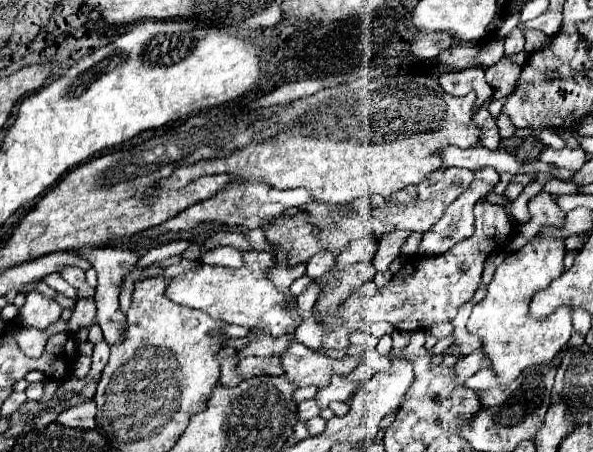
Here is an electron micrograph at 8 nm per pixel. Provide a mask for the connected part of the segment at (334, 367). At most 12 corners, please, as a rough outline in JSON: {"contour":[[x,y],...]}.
{"contour":[[290,342],[280,360],[298,388],[324,388],[354,370],[354,358],[328,358]]}

